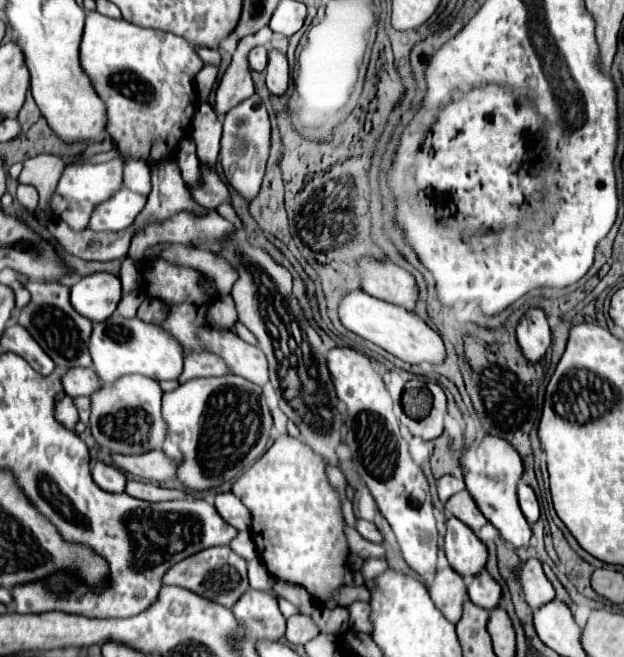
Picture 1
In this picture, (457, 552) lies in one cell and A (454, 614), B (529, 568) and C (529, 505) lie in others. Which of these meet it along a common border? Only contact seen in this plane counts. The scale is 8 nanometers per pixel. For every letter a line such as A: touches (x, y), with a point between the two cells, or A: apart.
A: touches (457, 573)
B: apart
C: apart

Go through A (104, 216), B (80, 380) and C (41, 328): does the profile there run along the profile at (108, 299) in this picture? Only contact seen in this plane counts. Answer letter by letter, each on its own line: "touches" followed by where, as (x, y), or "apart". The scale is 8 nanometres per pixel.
A: apart
B: apart
C: touches (74, 307)

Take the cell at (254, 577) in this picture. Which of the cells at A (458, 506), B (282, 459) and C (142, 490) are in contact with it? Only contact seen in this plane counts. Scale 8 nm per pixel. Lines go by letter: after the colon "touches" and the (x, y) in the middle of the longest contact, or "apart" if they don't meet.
A: apart
B: touches (264, 565)
C: apart

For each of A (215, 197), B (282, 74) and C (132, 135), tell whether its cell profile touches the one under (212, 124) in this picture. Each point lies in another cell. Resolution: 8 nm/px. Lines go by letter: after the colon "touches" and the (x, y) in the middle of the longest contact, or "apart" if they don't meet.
A: touches (207, 167)
B: apart
C: touches (192, 117)

